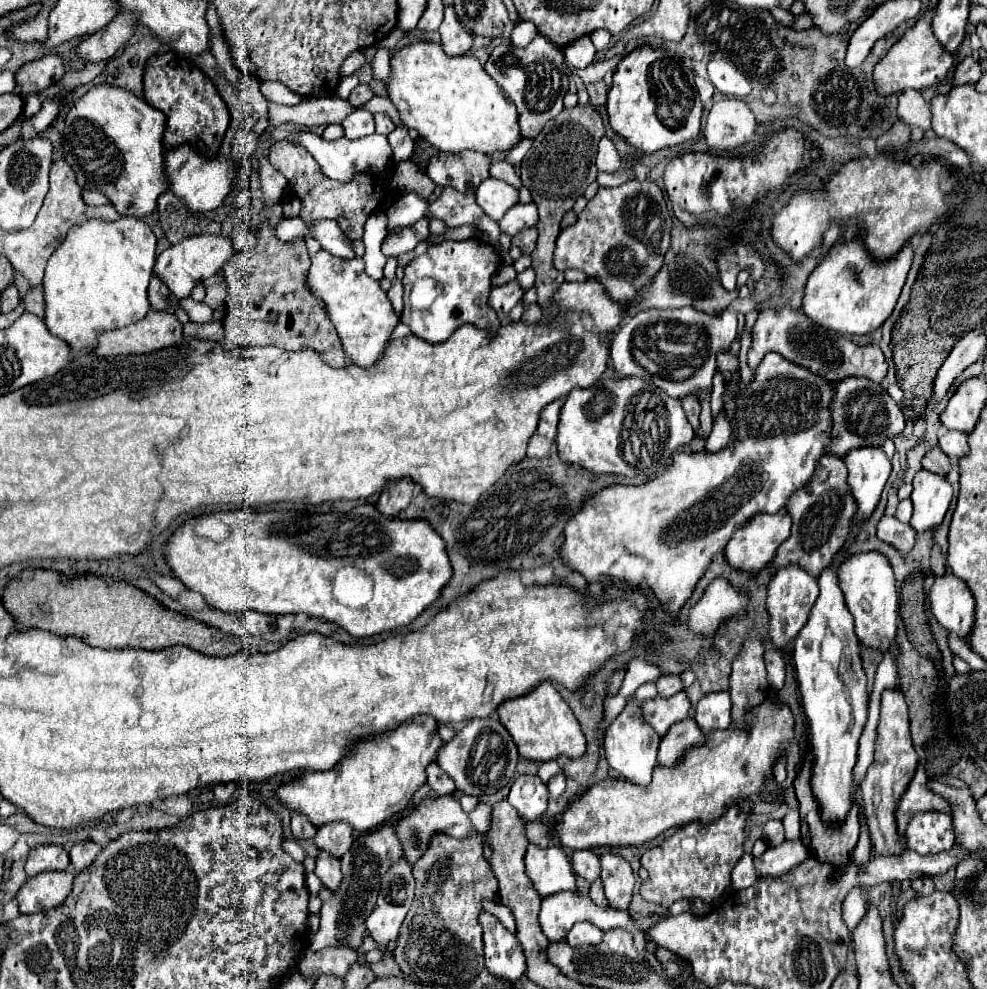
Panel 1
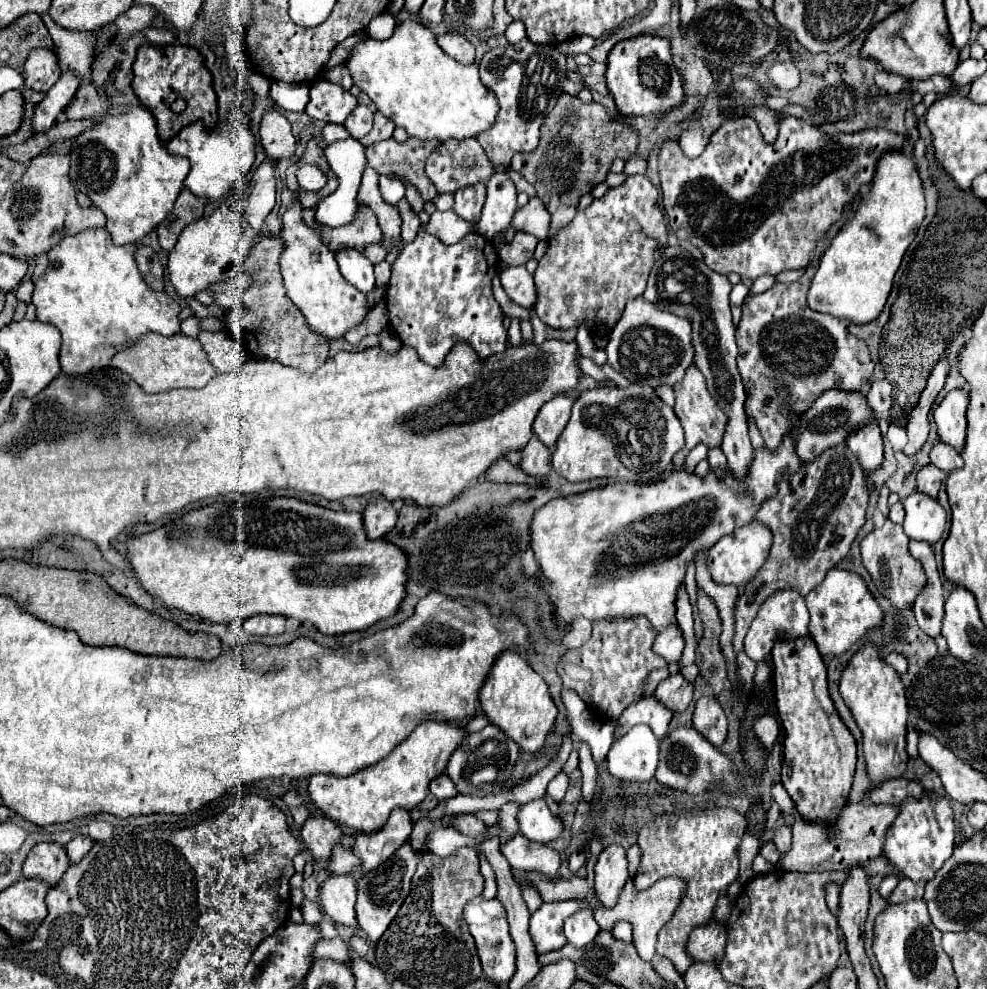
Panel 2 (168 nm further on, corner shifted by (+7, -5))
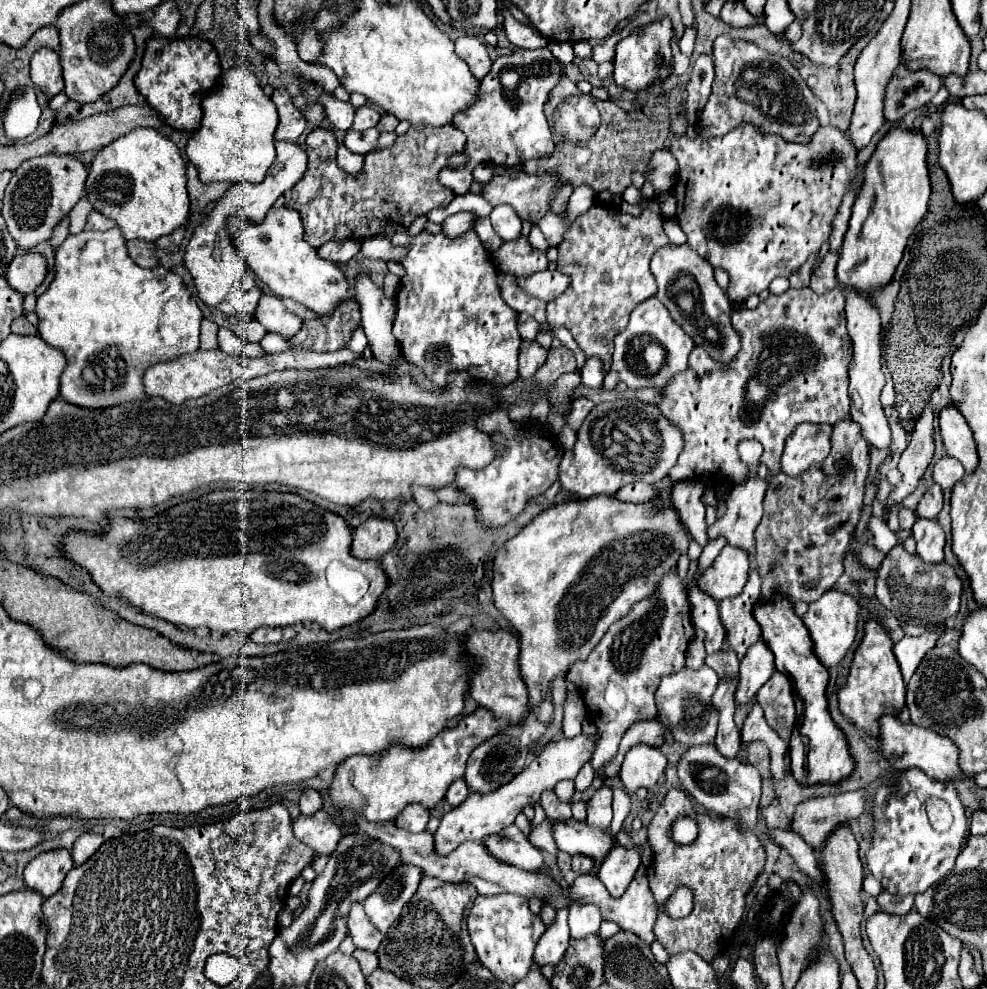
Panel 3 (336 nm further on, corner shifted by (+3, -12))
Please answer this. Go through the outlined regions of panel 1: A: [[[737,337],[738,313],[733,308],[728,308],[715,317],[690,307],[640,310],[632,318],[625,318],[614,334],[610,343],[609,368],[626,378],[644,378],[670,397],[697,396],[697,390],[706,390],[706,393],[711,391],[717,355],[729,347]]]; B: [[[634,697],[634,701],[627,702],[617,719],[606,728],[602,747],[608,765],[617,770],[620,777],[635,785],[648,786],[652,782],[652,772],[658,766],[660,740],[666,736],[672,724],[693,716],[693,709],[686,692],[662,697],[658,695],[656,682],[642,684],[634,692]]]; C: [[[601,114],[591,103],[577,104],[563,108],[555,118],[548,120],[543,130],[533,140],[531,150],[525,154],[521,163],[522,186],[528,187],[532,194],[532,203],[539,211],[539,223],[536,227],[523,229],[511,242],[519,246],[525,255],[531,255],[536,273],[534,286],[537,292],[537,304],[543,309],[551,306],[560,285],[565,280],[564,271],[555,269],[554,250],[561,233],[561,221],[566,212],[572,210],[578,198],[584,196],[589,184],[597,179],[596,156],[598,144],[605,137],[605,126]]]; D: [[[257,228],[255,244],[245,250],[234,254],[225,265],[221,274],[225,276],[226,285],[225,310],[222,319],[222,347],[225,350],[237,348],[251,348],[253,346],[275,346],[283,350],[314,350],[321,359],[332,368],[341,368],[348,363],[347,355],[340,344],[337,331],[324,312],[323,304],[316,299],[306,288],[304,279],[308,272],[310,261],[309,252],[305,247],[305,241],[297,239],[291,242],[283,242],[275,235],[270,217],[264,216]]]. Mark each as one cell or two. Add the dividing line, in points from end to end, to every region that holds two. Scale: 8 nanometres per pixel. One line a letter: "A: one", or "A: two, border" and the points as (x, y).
A: one
B: two, border (658, 695), (646, 698), (639, 705), (639, 713), (661, 737)
C: two, border (536, 227), (537, 238), (534, 250), (529, 254)
D: one

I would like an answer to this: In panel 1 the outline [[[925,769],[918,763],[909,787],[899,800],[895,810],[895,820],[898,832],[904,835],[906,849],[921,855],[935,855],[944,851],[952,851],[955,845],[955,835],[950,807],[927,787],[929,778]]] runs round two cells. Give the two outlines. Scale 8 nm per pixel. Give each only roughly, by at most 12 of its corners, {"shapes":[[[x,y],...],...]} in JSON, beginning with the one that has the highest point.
{"shapes":[[[918,763],[895,810],[900,835],[915,813],[950,807],[927,787],[929,778]],[[915,813],[905,847],[921,855],[952,851],[950,814]]]}

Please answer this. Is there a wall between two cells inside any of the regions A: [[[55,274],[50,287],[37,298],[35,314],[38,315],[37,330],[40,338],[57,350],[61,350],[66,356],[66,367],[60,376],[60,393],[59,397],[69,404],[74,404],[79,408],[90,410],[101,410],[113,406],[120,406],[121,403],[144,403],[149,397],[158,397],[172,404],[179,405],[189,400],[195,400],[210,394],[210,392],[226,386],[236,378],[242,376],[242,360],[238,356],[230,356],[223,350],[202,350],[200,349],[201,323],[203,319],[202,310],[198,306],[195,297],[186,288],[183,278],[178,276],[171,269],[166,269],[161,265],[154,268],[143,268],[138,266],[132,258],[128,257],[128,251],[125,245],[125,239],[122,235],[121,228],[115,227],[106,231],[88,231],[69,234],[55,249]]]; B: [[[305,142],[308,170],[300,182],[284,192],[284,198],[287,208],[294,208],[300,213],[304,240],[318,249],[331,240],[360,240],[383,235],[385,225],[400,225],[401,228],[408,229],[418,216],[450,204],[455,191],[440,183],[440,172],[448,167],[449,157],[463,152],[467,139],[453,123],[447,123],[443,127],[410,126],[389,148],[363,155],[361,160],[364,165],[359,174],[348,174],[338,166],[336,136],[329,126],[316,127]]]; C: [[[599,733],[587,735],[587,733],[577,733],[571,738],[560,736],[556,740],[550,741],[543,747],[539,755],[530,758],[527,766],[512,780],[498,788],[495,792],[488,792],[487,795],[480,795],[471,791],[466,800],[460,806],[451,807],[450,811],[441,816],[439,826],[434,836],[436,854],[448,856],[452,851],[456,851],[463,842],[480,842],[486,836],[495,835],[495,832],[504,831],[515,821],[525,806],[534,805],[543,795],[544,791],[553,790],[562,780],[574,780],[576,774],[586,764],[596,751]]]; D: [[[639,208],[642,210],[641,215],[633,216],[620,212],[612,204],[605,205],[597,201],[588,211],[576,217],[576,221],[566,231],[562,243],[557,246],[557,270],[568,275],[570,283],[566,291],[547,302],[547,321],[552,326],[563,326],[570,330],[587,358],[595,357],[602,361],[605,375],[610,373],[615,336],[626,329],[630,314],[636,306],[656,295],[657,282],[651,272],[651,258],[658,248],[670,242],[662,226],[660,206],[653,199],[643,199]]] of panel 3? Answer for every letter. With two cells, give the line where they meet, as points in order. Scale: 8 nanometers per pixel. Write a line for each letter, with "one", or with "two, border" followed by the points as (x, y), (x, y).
A: two, border (199, 349), (151, 365), (142, 376), (148, 397)
B: one
C: one
D: one

